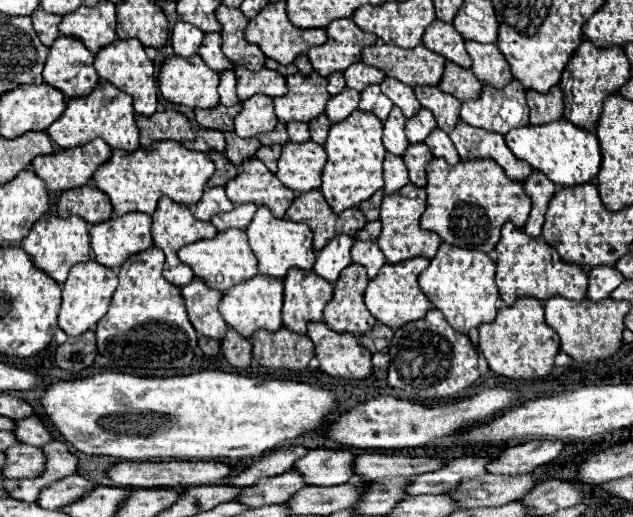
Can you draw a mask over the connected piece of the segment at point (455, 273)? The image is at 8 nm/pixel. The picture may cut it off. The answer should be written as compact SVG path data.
M441 243L431 265L419 275L419 285L431 305L439 309L459 333L467 333L471 327L479 327L497 317L499 291L495 285L495 263L483 251Z

